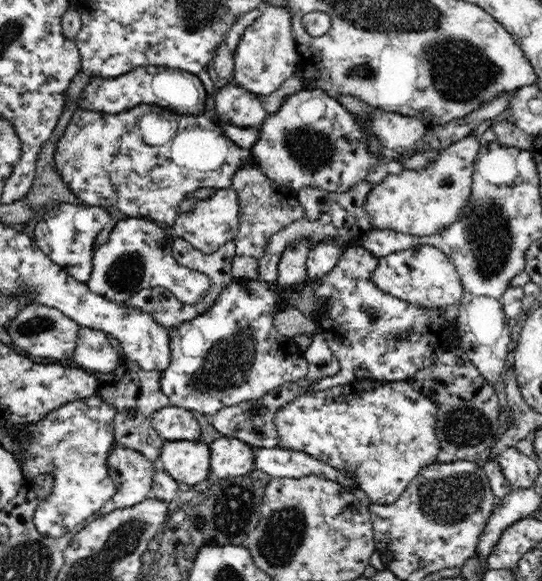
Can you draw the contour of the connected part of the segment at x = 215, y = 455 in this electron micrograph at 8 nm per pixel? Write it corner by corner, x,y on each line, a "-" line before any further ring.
221,437
209,444
210,478
244,476
255,469
252,445
237,438

